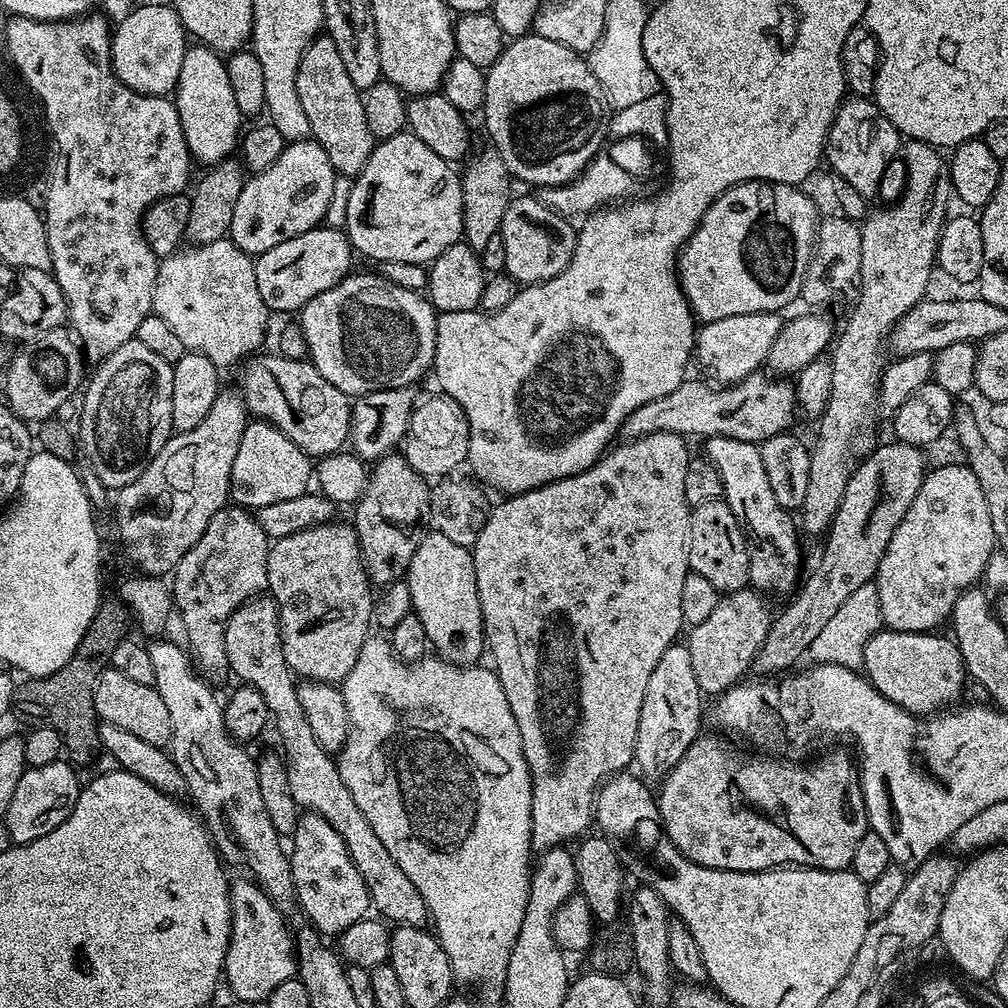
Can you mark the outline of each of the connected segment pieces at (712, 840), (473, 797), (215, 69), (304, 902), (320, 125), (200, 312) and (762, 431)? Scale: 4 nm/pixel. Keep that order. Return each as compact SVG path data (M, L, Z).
M707 734L697 736L686 750L686 754L682 754L682 758L678 758L675 766L659 781L660 792L658 788L656 805L660 811L660 823L663 824L664 832L670 838L670 842L674 842L676 849L686 859L707 868L721 868L731 872L764 872L767 868L782 868L785 865L825 868L828 872L839 872L851 865L854 849L858 847L862 834L869 831L868 815L860 789L858 764L853 757L851 760L844 752L832 752L825 760L820 760L817 764L787 764L784 760L755 760L752 756L743 756L742 753L735 752L726 741L719 740L719 738L724 738L716 736L707 736Z
M387 639L365 640L358 654L358 662L354 662L354 670L350 670L350 674L342 682L350 727L346 742L338 753L338 767L342 774L342 782L346 782L346 790L350 790L354 802L358 802L358 810L366 814L366 822L370 822L374 834L378 834L382 846L390 850L390 858L394 858L394 862L402 866L406 878L410 878L418 894L422 894L422 902L430 917L434 935L439 940L442 950L446 950L452 963L453 977L464 984L484 980L488 990L496 990L501 987L506 974L510 950L518 938L518 930L522 930L522 918L526 918L530 865L534 860L532 779L522 752L522 738L518 734L518 722L514 720L510 702L506 702L506 694L502 690L500 680L491 667L480 667L452 664L448 660L441 660L435 654L425 654L419 660L405 663L392 652L392 645Z
M199 42L189 46L182 58L182 74L176 83L174 103L182 122L188 152L197 165L221 164L237 151L242 137L242 117L234 102L234 90L230 87L226 60L221 53Z
M308 810L296 823L290 843L296 902L299 911L308 915L307 923L324 938L339 937L350 926L361 923L372 908L372 899L368 897L362 874L358 874L358 866L350 858L350 850L346 850L346 842L342 842L342 834L326 818Z
M327 34L317 36L306 46L298 66L296 89L298 102L302 102L302 110L306 110L306 119L310 121L311 139L320 144L322 150L326 150L326 158L330 158L336 173L355 178L370 158L374 138L370 134L370 126L366 126L361 89L350 82L346 75L346 65L338 54L338 46L334 46Z
M228 238L209 244L197 244L187 250L165 256L159 261L160 269L152 295L152 312L176 331L185 350L200 352L210 358L210 362L214 362L217 368L227 370L231 364L239 365L259 349L256 347L263 342L264 331L268 328L270 313L262 302L262 294L258 294L256 265L253 257L246 255Z
M757 370L736 384L727 386L713 386L711 383L703 384L702 381L692 380L692 378L685 379L684 383L674 390L670 390L670 394L666 394L662 398L654 398L654 402L646 402L646 406L638 406L638 410L634 410L634 414L630 414L624 420L623 435L626 434L625 437L628 440L637 440L646 434L655 432L676 432L685 438L725 436L756 444L766 438L778 435L779 432L787 432L793 427L792 419L796 414L798 415L795 387L787 379L777 378L772 374L763 376L762 373L763 371Z

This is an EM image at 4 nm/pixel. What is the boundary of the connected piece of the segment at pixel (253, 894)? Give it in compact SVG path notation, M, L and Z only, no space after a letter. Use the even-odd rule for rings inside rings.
M247 878L233 883L230 888L232 933L228 939L228 953L224 959L223 979L240 1000L248 1004L267 1001L268 995L282 982L297 975L294 955L294 936L284 925L285 917L270 897Z

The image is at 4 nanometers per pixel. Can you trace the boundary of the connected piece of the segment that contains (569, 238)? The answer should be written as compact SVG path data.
M519 196L508 201L498 233L506 246L504 272L520 286L541 284L566 270L576 249L577 229L569 217L553 212L537 197Z

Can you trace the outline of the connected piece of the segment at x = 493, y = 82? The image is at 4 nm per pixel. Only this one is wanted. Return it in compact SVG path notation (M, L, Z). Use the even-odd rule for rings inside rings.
M535 34L509 39L500 57L486 70L484 81L486 94L482 117L492 139L489 141L517 181L537 184L540 190L568 184L583 172L594 157L601 155L603 148L600 147L606 141L610 119L610 105L602 86L598 86L598 78L594 78L587 59L581 53L562 46L562 42L550 42L550 38Z

